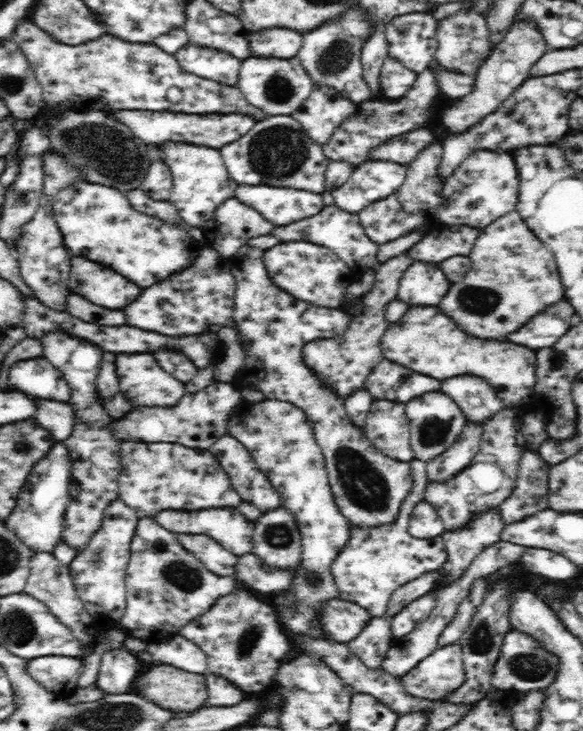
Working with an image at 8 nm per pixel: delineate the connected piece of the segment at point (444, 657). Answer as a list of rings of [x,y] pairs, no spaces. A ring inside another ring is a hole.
[[[460,643],[438,647],[400,679],[408,694],[426,700],[442,700],[465,683]]]

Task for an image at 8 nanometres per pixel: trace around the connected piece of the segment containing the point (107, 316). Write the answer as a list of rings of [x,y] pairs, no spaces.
[[[70,294],[66,298],[66,310],[84,322],[94,322],[94,324],[102,324],[102,326],[126,324],[126,314],[122,310],[108,310],[108,308],[96,306],[78,294]]]

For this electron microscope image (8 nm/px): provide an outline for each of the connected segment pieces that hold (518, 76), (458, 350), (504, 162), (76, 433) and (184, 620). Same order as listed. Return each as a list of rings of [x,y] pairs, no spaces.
[[[518,20],[500,37],[492,54],[484,61],[474,74],[474,90],[454,101],[442,112],[442,123],[449,134],[466,133],[480,120],[488,117],[498,110],[502,104],[527,78],[531,77],[531,66],[552,48],[546,44],[542,33],[538,30],[533,20]]]
[[[409,306],[406,314],[398,321],[390,323],[381,338],[382,354],[384,358],[388,358],[392,362],[398,362],[402,366],[412,366],[412,370],[438,378],[438,380],[446,380],[452,376],[474,375],[482,377],[484,381],[488,381],[497,391],[498,398],[502,399],[504,408],[516,409],[522,404],[528,404],[528,400],[532,400],[536,386],[536,361],[535,351],[526,347],[514,344],[508,340],[486,340],[470,336],[470,334],[462,331],[458,327],[458,323],[448,315],[442,313],[437,306]]]
[[[475,151],[444,182],[442,204],[437,212],[440,225],[466,225],[483,229],[497,218],[517,210],[519,177],[514,156],[506,151]]]
[[[64,330],[45,334],[41,343],[46,360],[66,376],[66,383],[72,389],[70,401],[66,403],[72,405],[76,422],[72,434],[61,441],[68,447],[72,459],[70,504],[66,509],[61,538],[78,552],[99,529],[105,508],[119,498],[119,486],[114,486],[121,469],[119,441],[113,437],[112,418],[99,402],[96,386],[104,350],[88,340],[70,336]]]
[[[139,518],[137,527],[131,542],[131,557],[126,567],[125,585],[126,585],[126,614],[122,616],[118,626],[129,637],[140,638],[144,642],[160,642],[162,638],[168,638],[170,634],[178,634],[178,632],[193,622],[195,618],[207,614],[210,608],[214,606],[218,599],[234,592],[234,588],[238,588],[238,581],[230,576],[218,576],[216,573],[208,570],[202,561],[198,560],[192,553],[189,553],[178,542],[176,534],[170,534],[162,538],[162,532],[170,532],[164,530],[162,526],[158,526],[154,522],[154,518]]]

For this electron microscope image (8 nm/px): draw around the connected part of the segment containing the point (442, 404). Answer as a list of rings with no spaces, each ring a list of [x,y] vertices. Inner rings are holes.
[[[430,392],[422,394],[422,398],[414,398],[406,402],[406,416],[408,416],[410,431],[410,448],[416,459],[428,462],[439,454],[446,452],[462,432],[467,423],[465,414],[460,407],[446,394],[442,392]]]

